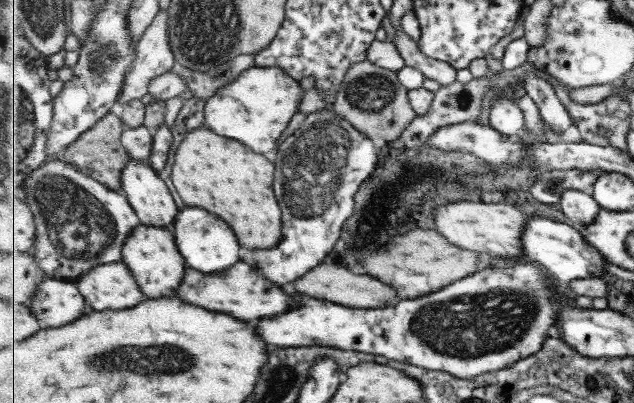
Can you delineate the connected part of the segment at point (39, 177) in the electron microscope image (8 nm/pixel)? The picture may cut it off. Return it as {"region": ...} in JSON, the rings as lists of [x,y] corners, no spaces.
{"region":[[[62,159],[45,162],[29,175],[19,193],[34,212],[38,234],[33,247],[33,256],[48,277],[56,280],[77,281],[91,269],[104,263],[122,261],[122,247],[134,229],[142,223],[138,212],[130,204],[123,190],[113,190],[81,173],[80,169]]]}

